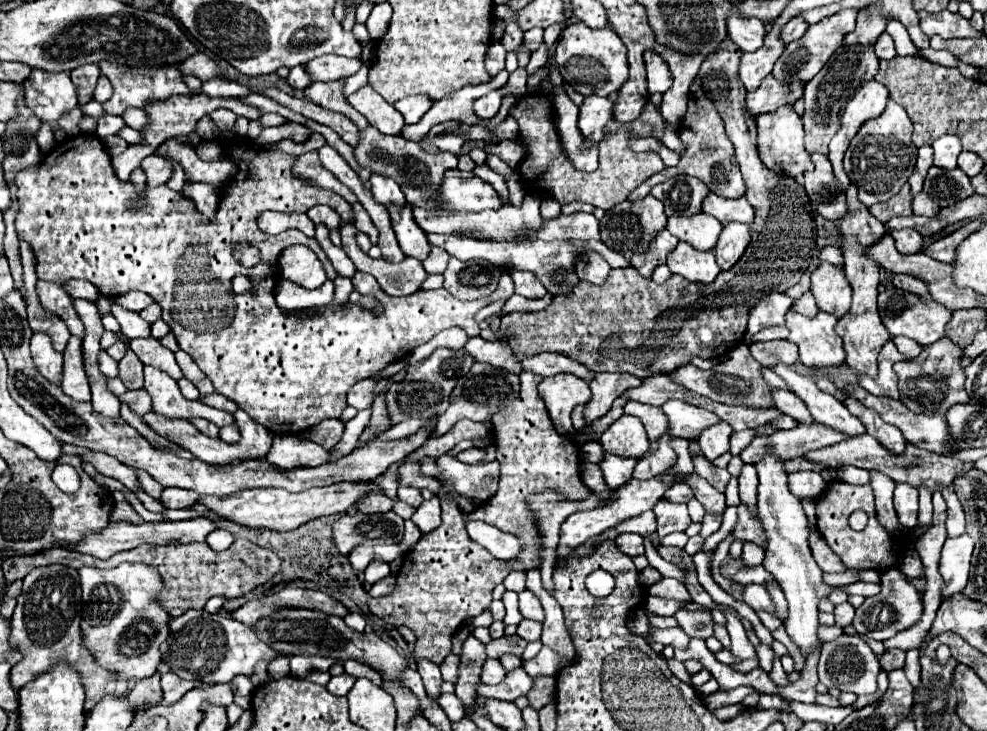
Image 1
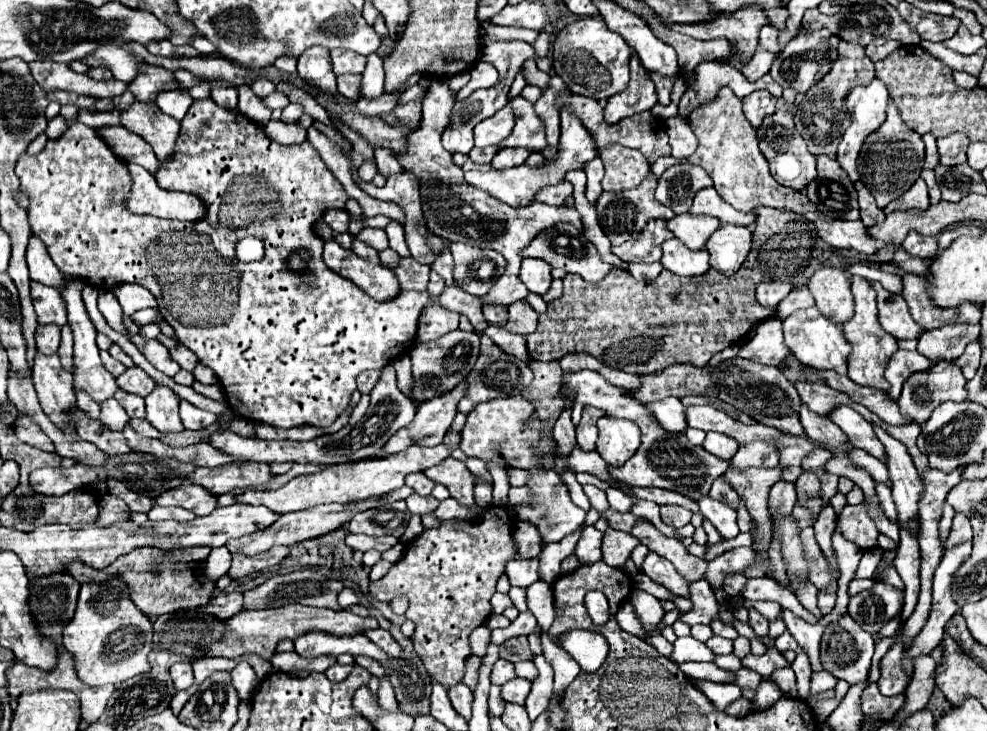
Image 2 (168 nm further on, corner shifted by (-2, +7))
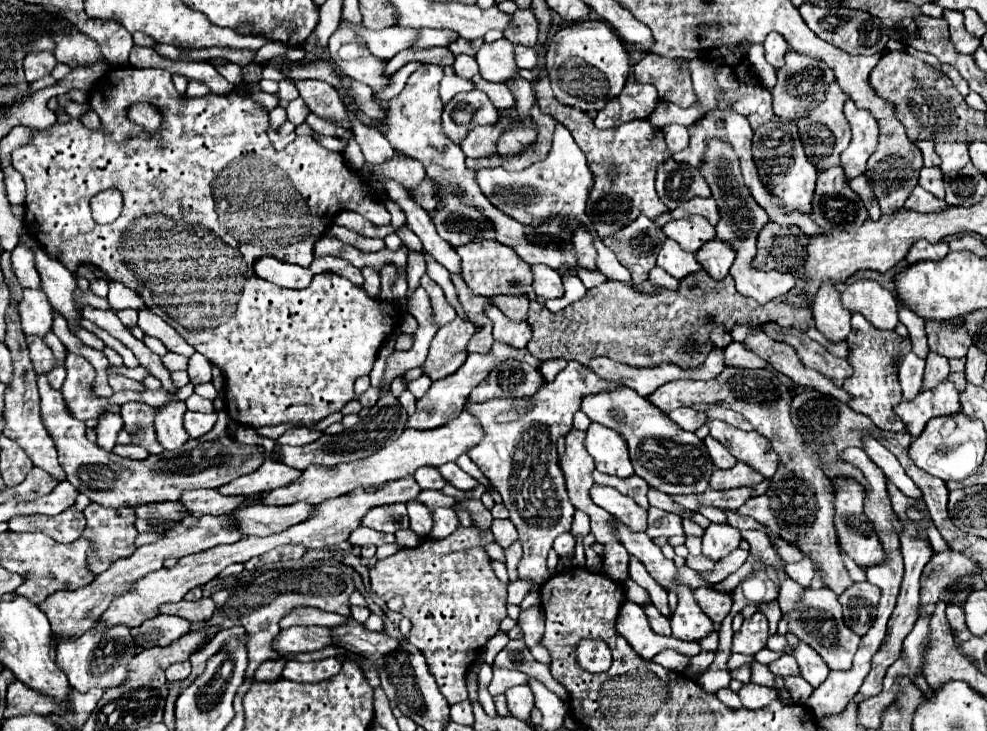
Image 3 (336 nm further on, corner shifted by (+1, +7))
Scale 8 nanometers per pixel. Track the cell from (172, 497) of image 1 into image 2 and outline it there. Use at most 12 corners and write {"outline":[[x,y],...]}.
{"outline":[[185,483],[165,491],[157,505],[175,505],[209,515],[217,497],[205,487]]}

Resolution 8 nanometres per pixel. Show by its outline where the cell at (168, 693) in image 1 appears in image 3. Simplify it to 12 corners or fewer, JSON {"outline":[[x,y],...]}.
{"outline":[[174,663],[166,669],[166,679],[182,681],[190,675],[190,663]]}

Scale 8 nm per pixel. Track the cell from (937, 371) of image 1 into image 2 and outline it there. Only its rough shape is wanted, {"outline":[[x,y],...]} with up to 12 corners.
{"outline":[[955,363],[911,375],[897,401],[923,425],[931,411],[967,399]]}

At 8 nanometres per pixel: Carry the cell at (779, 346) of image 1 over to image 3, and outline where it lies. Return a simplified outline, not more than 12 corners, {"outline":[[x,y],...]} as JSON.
{"outline":[[744,343],[726,347],[726,365],[768,367],[760,355],[756,355]]}

